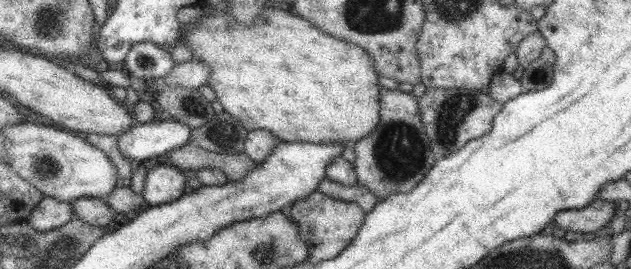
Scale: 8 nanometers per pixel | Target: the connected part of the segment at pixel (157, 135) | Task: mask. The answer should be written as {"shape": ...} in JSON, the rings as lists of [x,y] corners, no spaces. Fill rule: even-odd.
{"shape":[[[170,118],[157,122],[136,123],[117,137],[117,149],[123,157],[136,163],[161,160],[169,149],[185,145],[189,126]]]}

